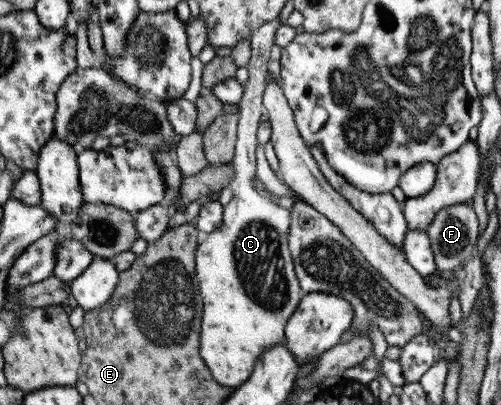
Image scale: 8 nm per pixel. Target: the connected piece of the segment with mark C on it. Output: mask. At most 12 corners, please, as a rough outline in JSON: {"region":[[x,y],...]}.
{"region":[[280,18],[250,37],[221,225],[195,252],[199,354],[249,379],[303,296],[290,210],[253,187]]}

